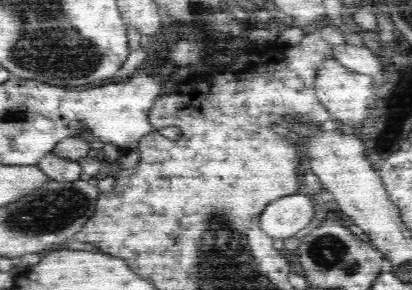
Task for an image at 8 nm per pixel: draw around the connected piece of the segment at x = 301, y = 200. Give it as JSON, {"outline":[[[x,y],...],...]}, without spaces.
{"outline":[[[309,194],[286,195],[270,201],[260,215],[260,227],[270,237],[293,238],[314,219],[314,203]]]}

